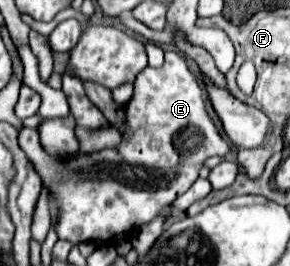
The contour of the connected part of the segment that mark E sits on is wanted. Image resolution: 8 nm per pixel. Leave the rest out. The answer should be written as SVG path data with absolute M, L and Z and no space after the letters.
M165 52L165 64L161 68L147 66L143 74L137 76L135 94L127 104L127 124L133 130L133 138L129 142L121 142L117 150L101 150L95 154L79 152L75 158L65 162L57 162L41 148L39 134L35 130L27 128L19 132L19 146L33 162L43 184L51 190L51 200L57 210L57 234L61 240L77 244L87 240L113 242L117 234L137 230L151 222L163 206L171 204L191 188L207 158L225 156L229 152L229 144L223 140L205 110L203 90L179 52Z

